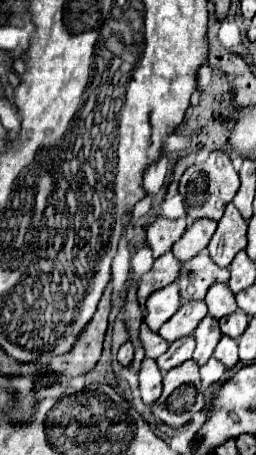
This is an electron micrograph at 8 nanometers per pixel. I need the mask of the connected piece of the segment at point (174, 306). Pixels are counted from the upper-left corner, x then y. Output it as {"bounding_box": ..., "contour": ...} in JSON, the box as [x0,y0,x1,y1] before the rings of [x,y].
{"bounding_box":[144,284,180,332],"contour":[[[170,284],[168,288],[162,288],[158,292],[154,292],[148,302],[148,316],[144,318],[144,322],[152,328],[152,332],[158,332],[158,328],[176,314],[176,310],[180,308],[180,288],[178,284]]]}

